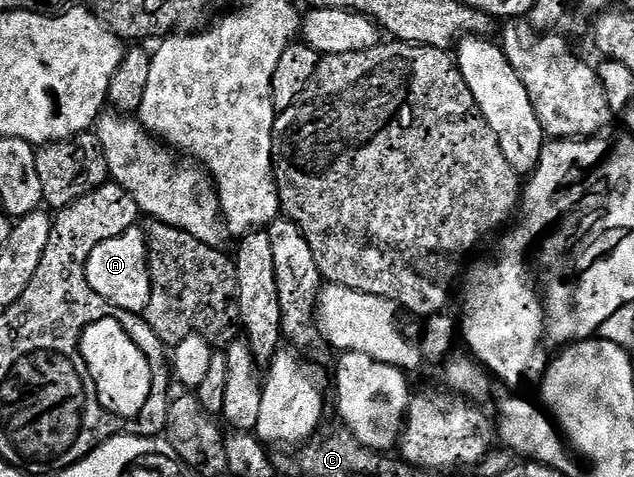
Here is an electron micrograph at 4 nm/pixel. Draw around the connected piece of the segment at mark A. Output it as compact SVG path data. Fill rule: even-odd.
M136 227L117 235L113 239L105 239L105 243L97 243L87 260L87 282L101 299L105 299L113 307L121 307L121 311L129 311L140 315L146 314L149 295L151 294L151 276L147 266L147 235L142 228Z

